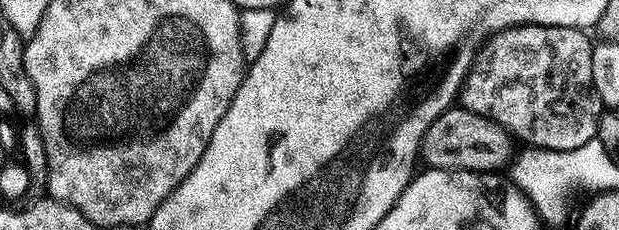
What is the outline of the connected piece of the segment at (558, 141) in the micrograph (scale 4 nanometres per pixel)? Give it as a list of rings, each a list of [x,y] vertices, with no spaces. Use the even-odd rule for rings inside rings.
[[[512,25],[494,32],[488,38],[490,41],[478,51],[469,74],[460,82],[460,108],[498,121],[518,142],[526,141],[523,143],[534,149],[571,151],[571,147],[583,147],[583,143],[597,136],[597,124],[603,112],[593,86],[591,55],[594,42],[589,41],[589,36],[584,29],[550,25]]]

